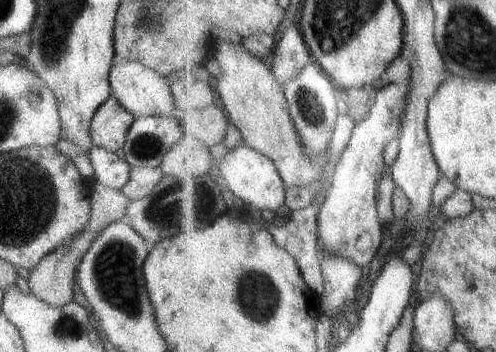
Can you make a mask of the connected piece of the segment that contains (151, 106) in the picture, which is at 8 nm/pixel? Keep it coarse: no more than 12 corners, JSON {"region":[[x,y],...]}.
{"region":[[137,60],[109,68],[113,96],[134,116],[177,117],[170,79]]}

